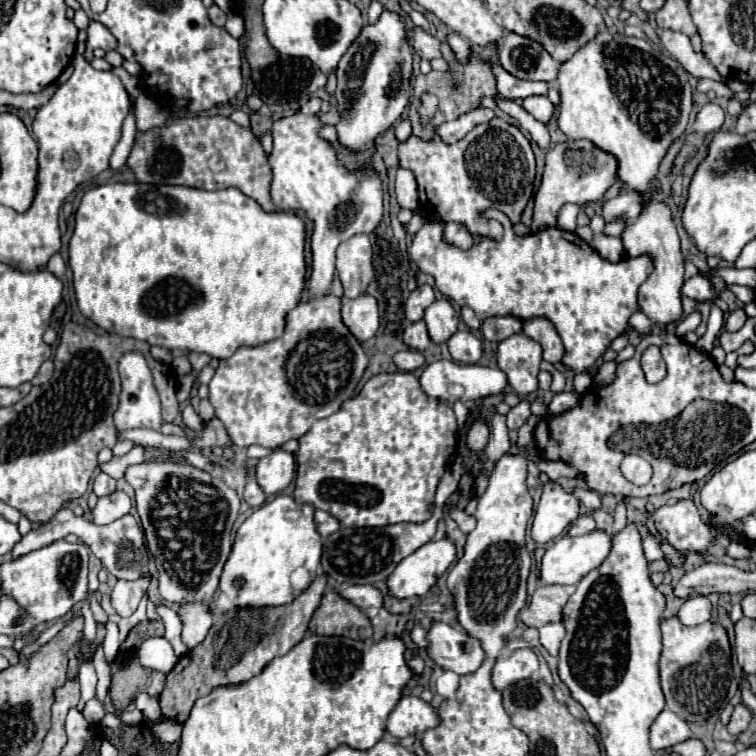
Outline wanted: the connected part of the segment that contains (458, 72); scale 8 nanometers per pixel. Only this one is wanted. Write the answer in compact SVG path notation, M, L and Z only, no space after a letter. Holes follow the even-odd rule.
M446 43L440 45L440 51L442 51L442 57L446 59L448 63L448 71L430 71L428 75L418 75L416 81L414 81L414 95L410 99L410 105L408 105L408 119L412 123L412 135L416 135L418 139L424 139L424 141L432 141L434 139L434 129L444 123L444 121L452 121L452 119L458 119L460 115L472 111L472 109L478 109L480 107L480 101L482 97L496 97L496 79L492 79L492 71L490 71L490 62L492 57L496 54L496 44L486 45L482 50L479 50L477 46L472 47L472 55L470 55L468 63L462 65L462 63L456 63L456 59L452 59L452 51ZM428 91L428 93L434 93L438 99L440 99L440 105L438 105L438 111L434 115L434 119L430 121L428 127L422 127L420 125L420 119L418 119L418 105L420 105L420 95Z

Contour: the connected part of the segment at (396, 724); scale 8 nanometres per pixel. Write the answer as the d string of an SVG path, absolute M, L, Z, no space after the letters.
M406 695L400 699L398 707L390 713L386 731L396 737L408 737L408 735L422 735L426 729L432 729L440 723L438 711L424 699L416 695Z

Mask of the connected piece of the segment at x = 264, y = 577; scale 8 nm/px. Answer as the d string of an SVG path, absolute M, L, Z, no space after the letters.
M278 495L240 525L220 577L220 591L234 607L286 605L310 586L322 557L322 535L316 531L314 511L314 505L298 505L292 495Z

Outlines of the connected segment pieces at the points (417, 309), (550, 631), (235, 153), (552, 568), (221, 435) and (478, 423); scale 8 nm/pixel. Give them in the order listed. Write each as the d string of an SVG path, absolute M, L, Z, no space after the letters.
M418 285L418 287L410 293L410 297L408 297L406 305L404 305L404 311L406 311L408 321L420 321L420 319L424 317L426 307L428 307L432 301L434 301L434 291L432 291L432 287L430 287L430 285Z
M558 621L558 623L546 623L540 627L540 643L556 657L558 655L558 649L560 649L560 641L564 639L566 635L566 629L564 625Z
M222 115L172 117L160 127L138 131L126 165L138 183L186 185L206 191L236 187L244 195L256 199L264 211L272 213L276 209L270 199L272 173L260 141L250 127L240 127Z
M594 529L582 537L564 535L564 537L556 539L542 557L540 583L544 583L544 585L576 585L584 575L588 575L592 569L596 569L608 557L610 547L612 547L612 537L602 529Z
M212 419L210 423L206 423L204 431L198 435L198 439L192 439L194 449L202 449L202 447L224 447L228 445L228 433L224 431L224 427L220 427L218 419Z
M482 419L472 421L468 435L466 435L466 445L478 455L482 455L482 449L486 447L486 443L488 443L488 425Z

